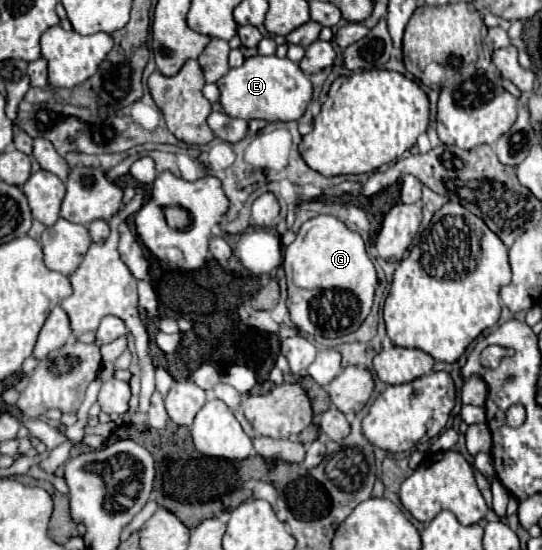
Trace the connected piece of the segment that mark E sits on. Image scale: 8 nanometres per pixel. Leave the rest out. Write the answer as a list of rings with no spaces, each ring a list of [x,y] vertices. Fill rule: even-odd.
[[[278,56],[246,58],[240,68],[230,68],[230,72],[218,80],[218,88],[222,94],[220,104],[224,112],[244,120],[298,120],[312,100],[312,82],[308,76],[300,70],[298,64]]]

